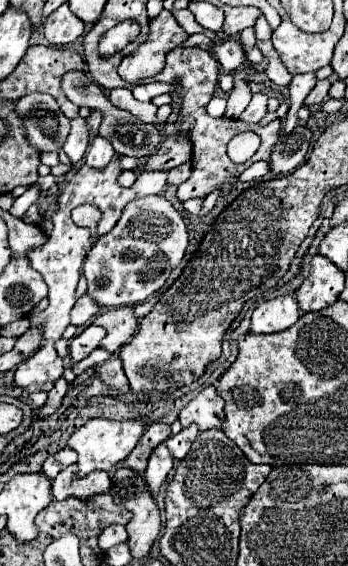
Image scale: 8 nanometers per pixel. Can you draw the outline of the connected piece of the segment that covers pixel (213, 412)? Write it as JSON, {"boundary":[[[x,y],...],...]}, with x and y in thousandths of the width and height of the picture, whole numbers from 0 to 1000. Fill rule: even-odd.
{"boundary":[[[595,682],[555,710],[543,710],[520,728],[514,728],[514,746],[526,756],[566,749],[578,763],[624,756],[635,760],[635,749],[647,742],[641,731],[641,703],[618,693],[612,682]]]}

